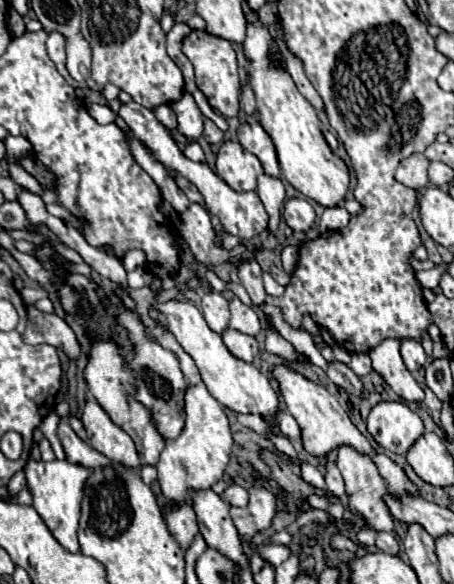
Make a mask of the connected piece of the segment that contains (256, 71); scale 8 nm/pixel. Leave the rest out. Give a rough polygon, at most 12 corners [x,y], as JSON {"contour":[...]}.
{"contour":[[248,24],[244,52],[282,176],[326,208],[350,170],[326,144],[290,74],[268,66],[272,36]]}

